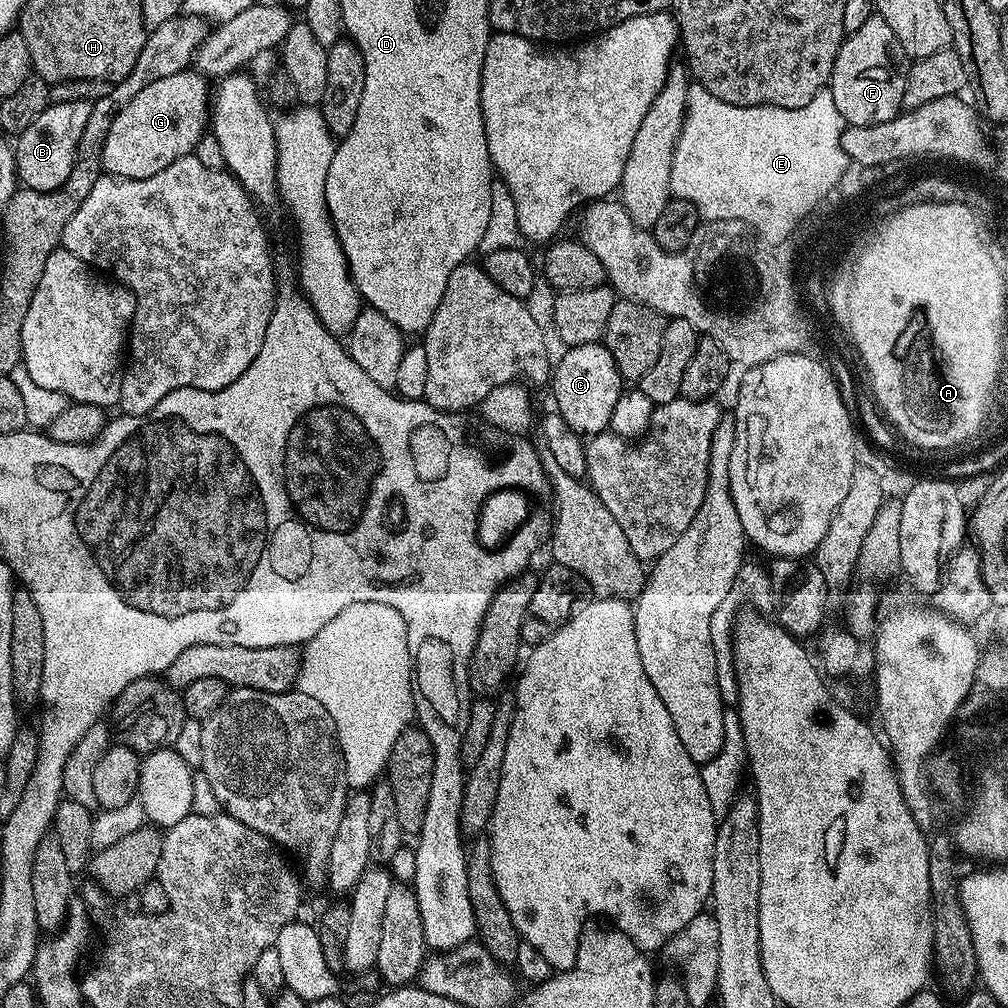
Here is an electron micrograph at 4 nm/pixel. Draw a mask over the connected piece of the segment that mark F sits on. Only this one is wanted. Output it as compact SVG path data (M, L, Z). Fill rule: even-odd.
M872 15L861 29L847 33L838 50L838 58L834 62L830 81L834 104L838 106L838 114L842 114L845 125L878 126L878 122L890 122L895 116L899 116L904 108L904 91L908 81L908 70L909 65L906 63L904 51L894 30L890 30L890 26L880 15Z

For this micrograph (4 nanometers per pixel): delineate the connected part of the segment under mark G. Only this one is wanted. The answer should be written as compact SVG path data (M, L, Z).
M185 70L178 74L170 74L166 78L158 78L158 82L150 82L143 90L138 90L130 102L120 105L120 112L112 119L110 130L104 139L100 167L109 176L118 176L122 180L141 180L158 174L158 170L166 170L174 162L184 156L195 153L196 143L206 134L210 124L210 84L200 72Z

